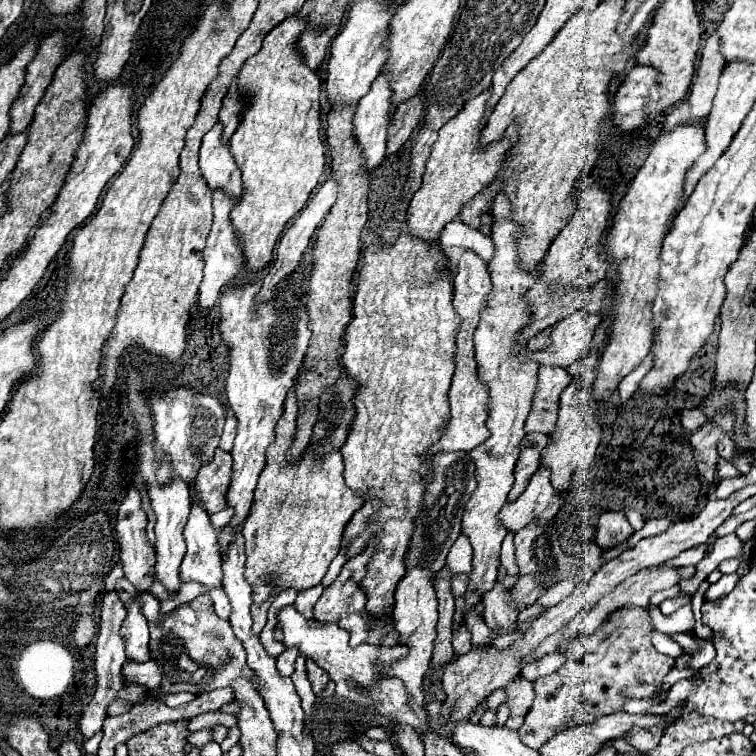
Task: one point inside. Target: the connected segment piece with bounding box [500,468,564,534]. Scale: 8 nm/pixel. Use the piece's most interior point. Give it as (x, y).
(540, 501)

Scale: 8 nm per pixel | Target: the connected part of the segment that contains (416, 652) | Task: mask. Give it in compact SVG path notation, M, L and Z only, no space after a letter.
M412 568L406 572L406 578L396 588L396 608L394 608L394 628L400 636L398 644L406 646L410 652L406 658L398 660L394 666L386 668L386 676L400 678L406 686L406 692L410 696L410 708L416 712L416 716L424 716L424 692L422 684L428 672L430 656L432 656L432 642L436 638L436 620L438 620L438 598L436 590L430 578L428 568Z

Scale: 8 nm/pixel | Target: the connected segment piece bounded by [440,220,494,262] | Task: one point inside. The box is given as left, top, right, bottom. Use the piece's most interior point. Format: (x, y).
(455, 234)

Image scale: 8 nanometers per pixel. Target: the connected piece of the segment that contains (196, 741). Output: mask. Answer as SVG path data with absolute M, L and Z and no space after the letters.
M204 728L198 732L191 733L187 738L188 743L197 747L202 747L210 741L212 741L212 731L210 728Z

